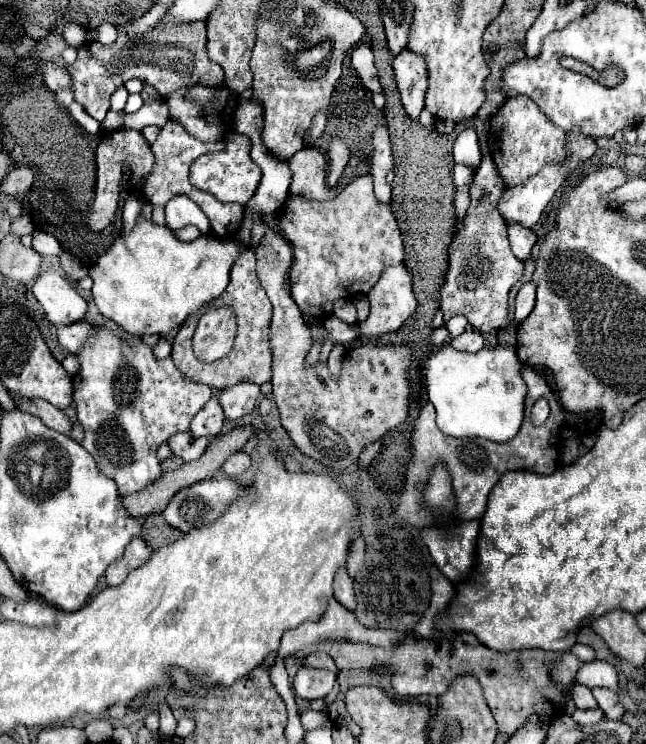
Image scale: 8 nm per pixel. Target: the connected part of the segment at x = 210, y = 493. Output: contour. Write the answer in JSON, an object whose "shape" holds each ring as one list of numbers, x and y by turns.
{"shape":[[211,478,211,480,201,480,189,488,183,488,181,492,177,492,173,496,173,500,169,502,169,506,165,508,163,516,165,520,181,530,181,532,191,532,195,528,203,528,211,522,215,522,219,516,223,516,223,512,229,508,231,502,235,502,235,498,243,498,247,494,249,486,241,486,229,478]]}

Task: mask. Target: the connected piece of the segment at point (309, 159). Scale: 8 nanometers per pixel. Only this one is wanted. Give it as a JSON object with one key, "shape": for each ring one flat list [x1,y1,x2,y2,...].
{"shape":[[317,146,295,152,295,156,291,156,291,160,287,162,291,170,289,198,303,196,311,200,331,200,351,182,351,178,343,176,335,188,327,186,329,158]]}

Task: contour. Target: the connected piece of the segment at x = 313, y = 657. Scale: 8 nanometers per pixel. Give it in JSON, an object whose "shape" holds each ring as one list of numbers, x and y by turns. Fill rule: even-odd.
{"shape":[[315,652,315,654,309,654,309,656,303,660,303,664,315,666,315,668,329,668,329,670,335,672,335,674,339,672,337,666,335,666,335,662,329,658,327,652]]}

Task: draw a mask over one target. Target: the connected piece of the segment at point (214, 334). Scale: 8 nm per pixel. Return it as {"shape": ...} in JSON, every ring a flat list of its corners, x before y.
{"shape":[[227,306,205,312,197,326,197,358,203,362,219,360,233,348,237,324,233,310]]}

